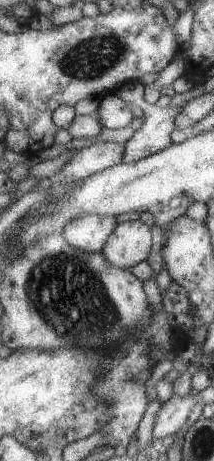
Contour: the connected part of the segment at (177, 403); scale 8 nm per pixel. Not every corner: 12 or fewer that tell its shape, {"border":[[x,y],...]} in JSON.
{"border":[[194,395],[170,398],[155,415],[153,437],[174,436],[194,411]]}

